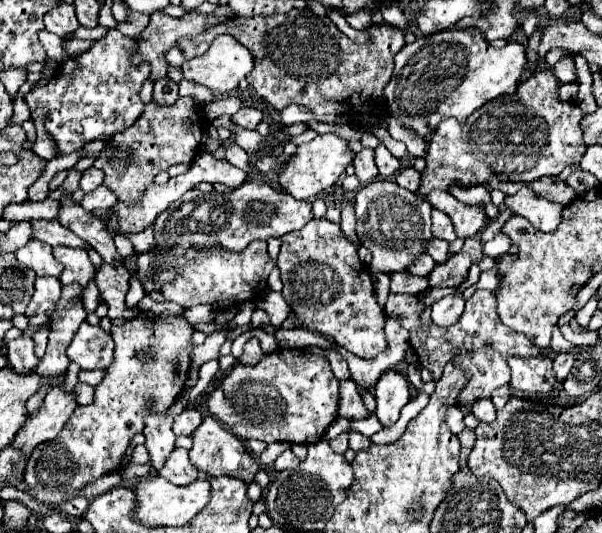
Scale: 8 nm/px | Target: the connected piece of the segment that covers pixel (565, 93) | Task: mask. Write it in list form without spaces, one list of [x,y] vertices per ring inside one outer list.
[[[568,82],[564,86],[558,88],[558,98],[560,102],[574,102],[578,96],[578,84],[576,82]]]

